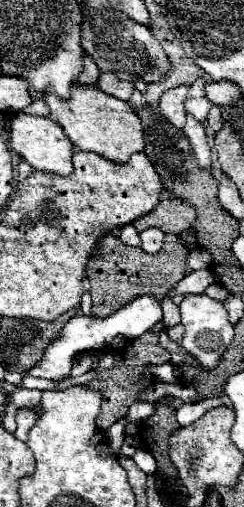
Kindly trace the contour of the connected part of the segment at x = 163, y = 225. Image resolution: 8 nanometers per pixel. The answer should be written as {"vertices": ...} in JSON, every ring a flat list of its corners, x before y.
{"vertices":[[162,190,160,204,146,216,140,216,134,222,134,226,138,232,154,226,166,234,180,234,184,230,190,230,194,220,196,220,196,210,188,202,172,196,168,190]]}

